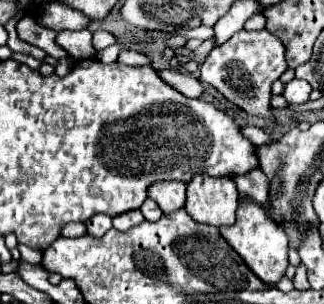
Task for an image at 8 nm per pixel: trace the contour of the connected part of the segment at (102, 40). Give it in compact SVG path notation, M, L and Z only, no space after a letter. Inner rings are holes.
M96 31L93 33L92 43L96 51L102 50L117 42L115 37L107 31Z

